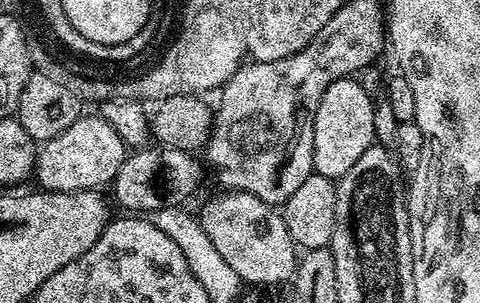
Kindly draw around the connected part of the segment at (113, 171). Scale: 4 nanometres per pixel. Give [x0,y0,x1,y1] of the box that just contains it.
[34,114,126,191]

